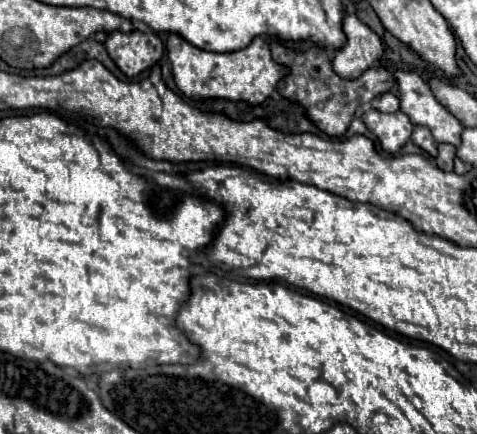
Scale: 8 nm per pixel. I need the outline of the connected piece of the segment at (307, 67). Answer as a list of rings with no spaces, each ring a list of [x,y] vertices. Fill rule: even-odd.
[[[272,41],[270,49],[272,49],[272,59],[290,69],[290,73],[280,79],[276,91],[284,99],[300,103],[306,111],[306,119],[312,121],[322,133],[326,133],[330,137],[342,137],[346,133],[356,109],[360,105],[370,103],[370,99],[374,99],[376,95],[390,91],[394,85],[392,73],[388,73],[384,67],[370,67],[358,79],[346,81],[334,73],[332,53],[318,49],[318,47],[310,47],[302,53],[298,53],[294,49],[284,47],[278,41]]]

